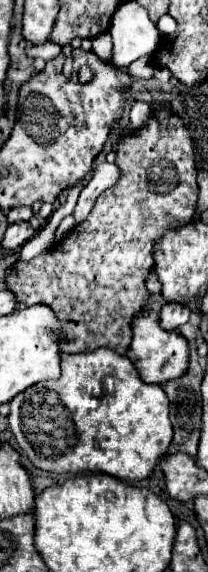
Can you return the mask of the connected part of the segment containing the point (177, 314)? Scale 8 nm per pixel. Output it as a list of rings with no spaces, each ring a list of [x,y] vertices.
[[[169,302],[161,308],[159,324],[163,330],[177,330],[181,324],[185,324],[189,320],[189,314],[191,314],[191,310],[185,304]]]

